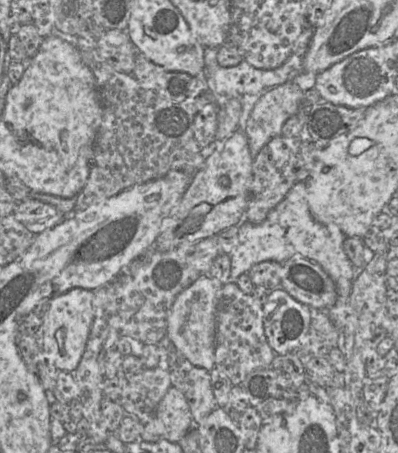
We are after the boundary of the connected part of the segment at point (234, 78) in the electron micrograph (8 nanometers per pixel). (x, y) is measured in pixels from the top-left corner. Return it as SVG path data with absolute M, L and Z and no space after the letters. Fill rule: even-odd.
M305 28L296 40L292 52L287 60L274 69L258 69L242 60L232 67L222 67L217 62L218 48L207 47L204 49L204 66L206 70L207 88L209 91L224 96L224 98L236 98L243 95L261 95L267 89L281 85L296 78L303 71L303 60L310 45L314 28Z

